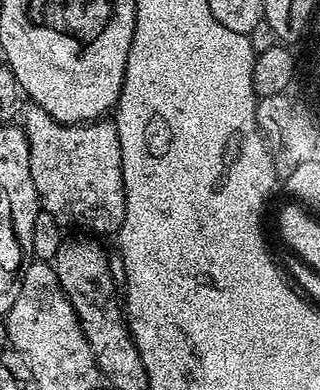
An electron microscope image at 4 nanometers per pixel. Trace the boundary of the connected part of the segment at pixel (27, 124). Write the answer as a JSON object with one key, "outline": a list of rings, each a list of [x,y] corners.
{"outline":[[[36,106],[24,109],[23,127],[29,140],[31,182],[35,182],[40,207],[50,212],[58,224],[81,228],[82,233],[97,238],[112,237],[120,232],[125,213],[125,187],[123,186],[123,154],[119,146],[117,125],[112,119],[90,120],[83,124],[61,124],[47,110]]]}

